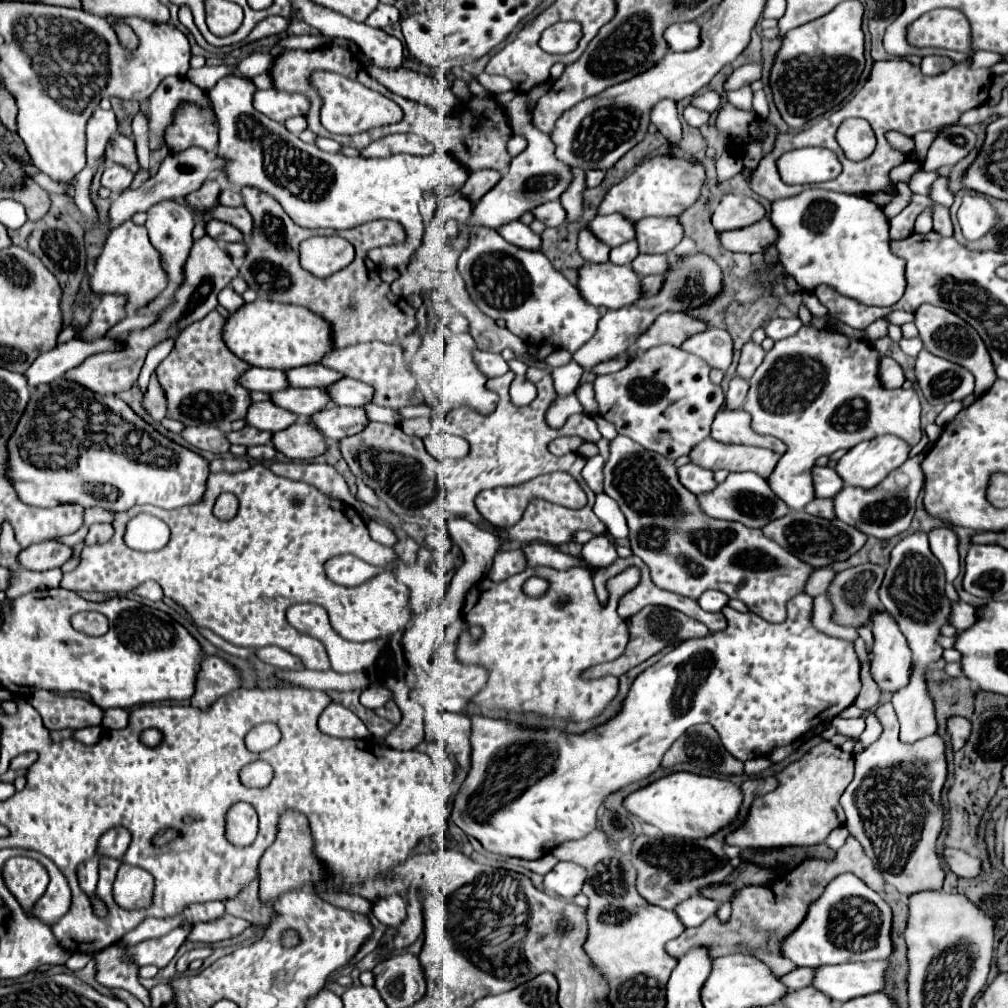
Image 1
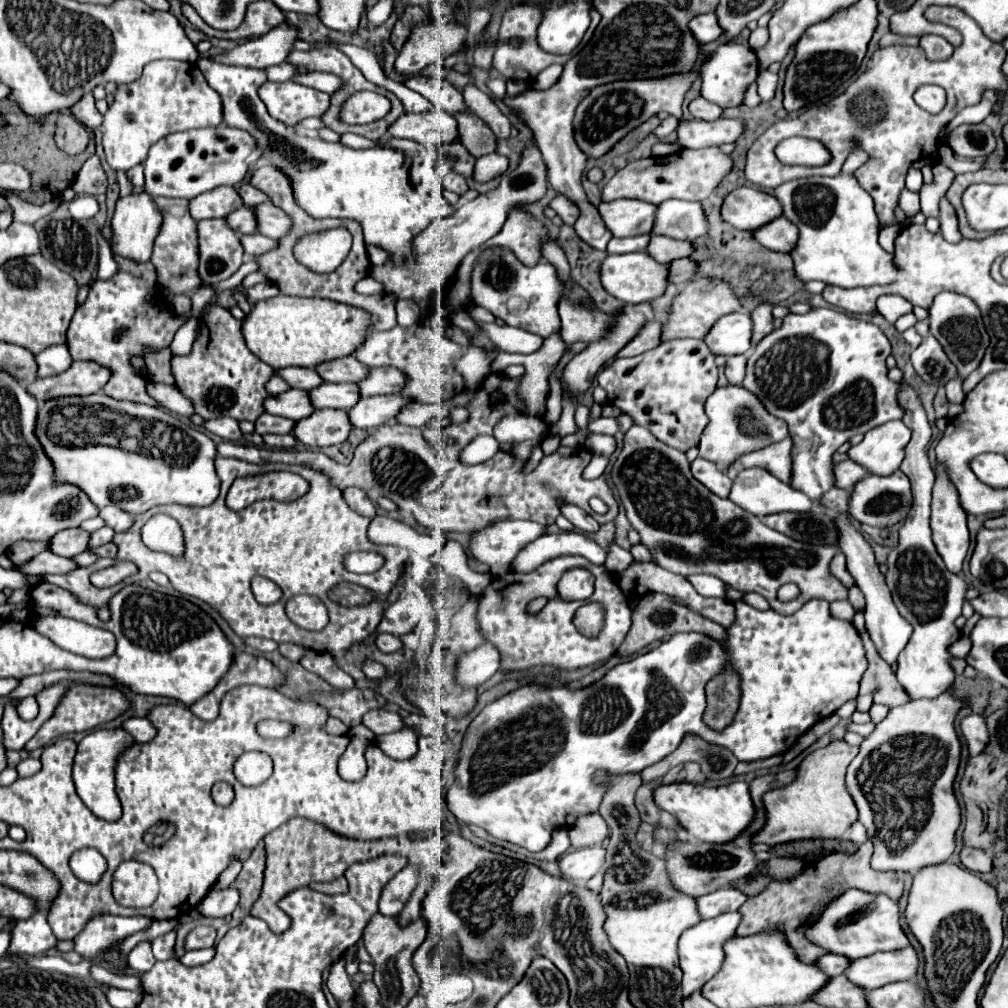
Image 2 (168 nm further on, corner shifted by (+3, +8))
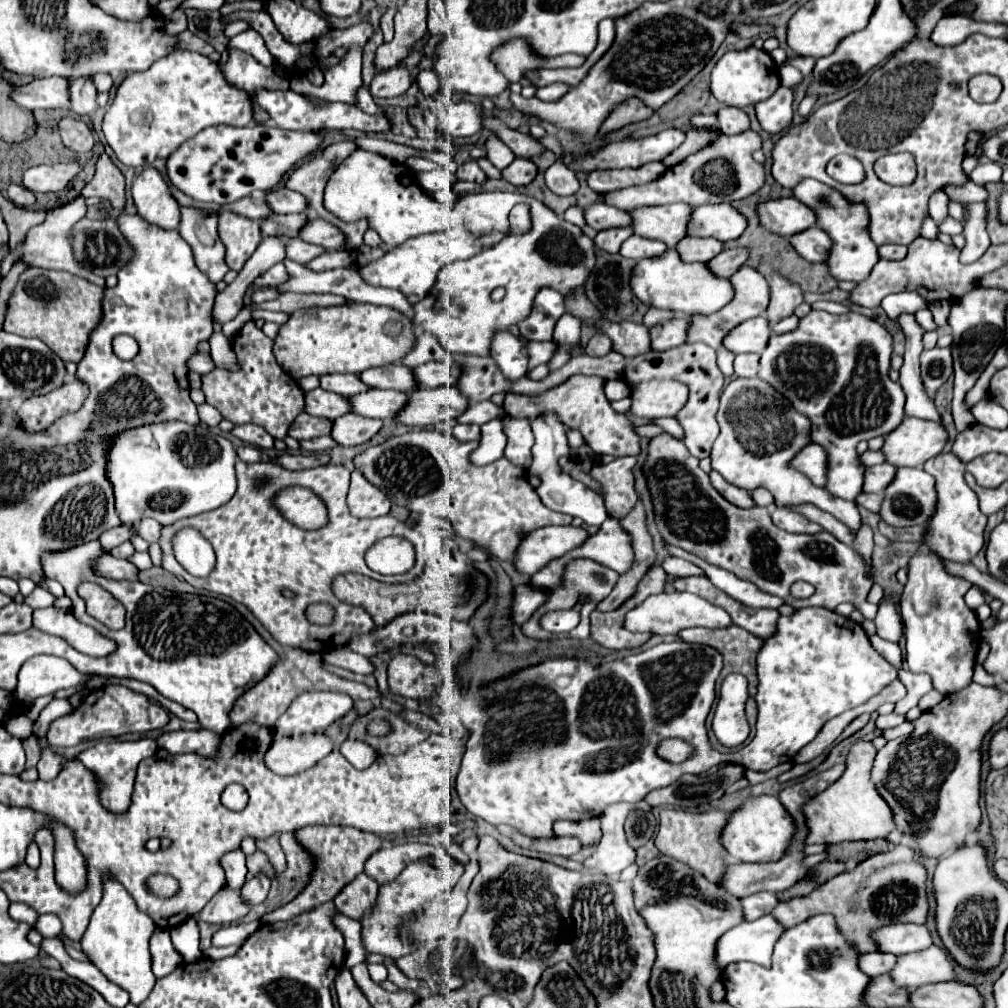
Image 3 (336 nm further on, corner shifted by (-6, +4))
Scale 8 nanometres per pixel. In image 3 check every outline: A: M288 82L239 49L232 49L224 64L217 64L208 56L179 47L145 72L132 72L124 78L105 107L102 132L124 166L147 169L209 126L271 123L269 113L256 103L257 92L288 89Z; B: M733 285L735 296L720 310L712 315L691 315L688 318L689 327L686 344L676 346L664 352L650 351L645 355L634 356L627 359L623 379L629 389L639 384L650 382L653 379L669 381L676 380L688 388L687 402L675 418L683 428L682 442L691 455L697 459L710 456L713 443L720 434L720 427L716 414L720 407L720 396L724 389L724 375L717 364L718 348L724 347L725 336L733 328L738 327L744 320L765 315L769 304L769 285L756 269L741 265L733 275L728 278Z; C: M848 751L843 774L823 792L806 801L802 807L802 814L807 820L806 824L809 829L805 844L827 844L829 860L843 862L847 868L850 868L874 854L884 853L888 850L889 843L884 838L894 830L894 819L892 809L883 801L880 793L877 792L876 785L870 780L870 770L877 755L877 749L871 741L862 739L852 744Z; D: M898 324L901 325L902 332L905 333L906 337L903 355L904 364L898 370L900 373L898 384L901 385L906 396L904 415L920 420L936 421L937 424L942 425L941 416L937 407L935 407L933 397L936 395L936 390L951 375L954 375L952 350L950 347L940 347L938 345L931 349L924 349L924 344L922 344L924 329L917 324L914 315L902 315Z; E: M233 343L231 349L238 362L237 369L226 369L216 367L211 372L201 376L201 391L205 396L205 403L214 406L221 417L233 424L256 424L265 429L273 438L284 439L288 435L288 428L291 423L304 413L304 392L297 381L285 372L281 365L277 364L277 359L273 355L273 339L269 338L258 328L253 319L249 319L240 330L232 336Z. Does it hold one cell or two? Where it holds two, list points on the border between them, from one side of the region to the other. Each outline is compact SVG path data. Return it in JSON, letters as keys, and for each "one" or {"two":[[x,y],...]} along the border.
{"A":{"two":[[218,64],[223,77],[246,94],[251,104],[251,119],[253,121]]},"B":{"two":[[686,343],[701,342],[716,350]]},"C":{"two":[[883,839],[879,837],[865,840],[846,840],[828,845]]},"D":{"two":[[924,349],[920,354],[920,377],[925,391],[932,398]]},"E":"one"}

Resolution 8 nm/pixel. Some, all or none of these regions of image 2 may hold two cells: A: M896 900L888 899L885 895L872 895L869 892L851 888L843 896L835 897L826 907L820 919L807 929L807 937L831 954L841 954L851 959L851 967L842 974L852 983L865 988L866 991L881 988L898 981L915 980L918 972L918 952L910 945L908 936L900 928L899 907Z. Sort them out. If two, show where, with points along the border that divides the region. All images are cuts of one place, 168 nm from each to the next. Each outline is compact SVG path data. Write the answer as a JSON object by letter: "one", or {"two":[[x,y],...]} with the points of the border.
{"A":{"two":[[909,945],[895,950],[872,953],[851,960]]}}

